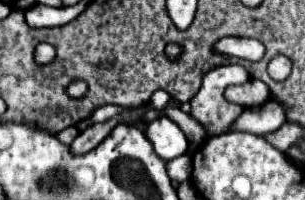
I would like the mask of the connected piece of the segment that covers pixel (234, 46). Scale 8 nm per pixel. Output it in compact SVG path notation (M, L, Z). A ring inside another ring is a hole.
M221 38L215 44L215 52L235 56L235 58L243 58L249 62L257 62L263 58L265 46L253 38Z

